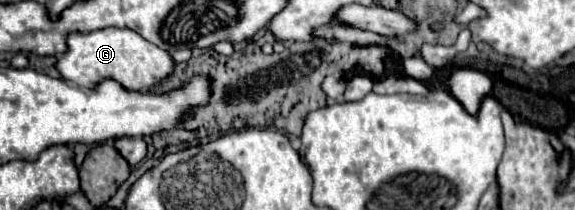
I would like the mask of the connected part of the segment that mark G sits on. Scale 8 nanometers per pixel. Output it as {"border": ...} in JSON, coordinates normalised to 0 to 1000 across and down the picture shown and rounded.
{"border":[[[183,133],[158,162],[130,152],[120,171],[117,210],[120,238],[103,276],[99,333],[113,381],[127,390],[144,429],[162,429],[169,390],[190,371],[207,390],[217,429],[259,429],[263,410],[280,400],[304,343],[304,295],[287,238],[245,181],[224,133]]]}

